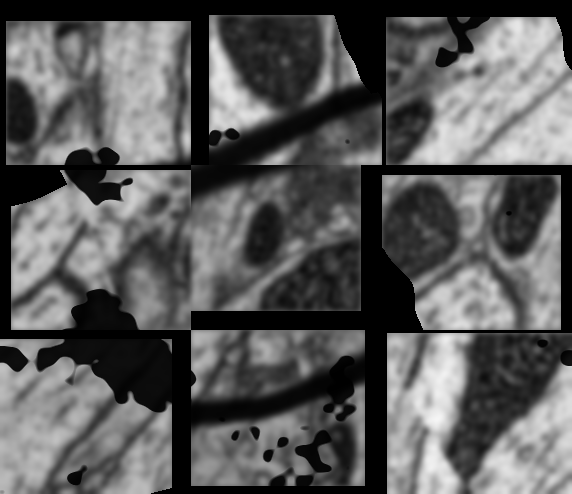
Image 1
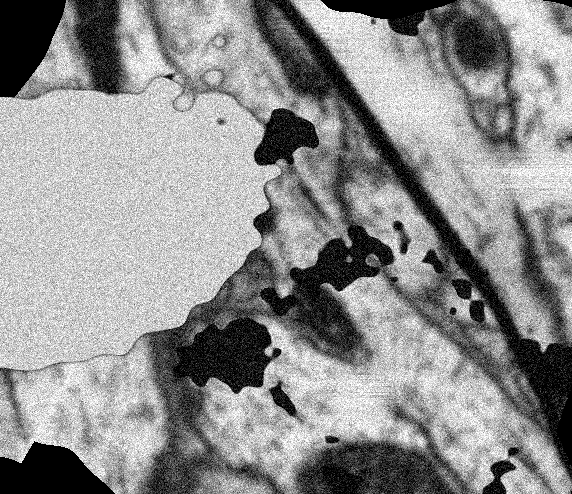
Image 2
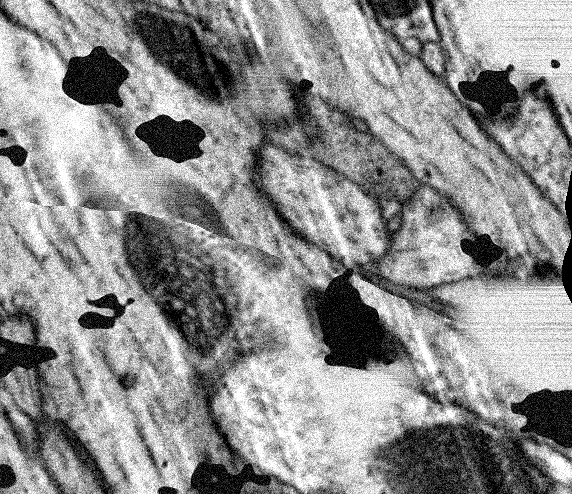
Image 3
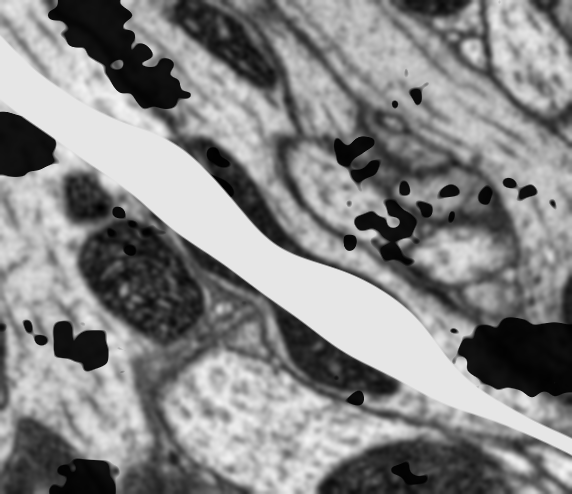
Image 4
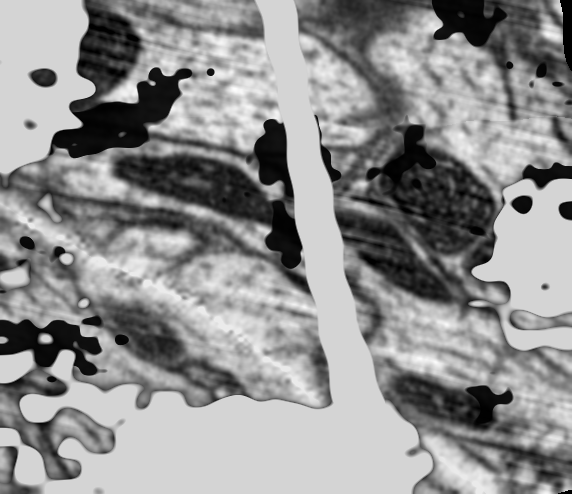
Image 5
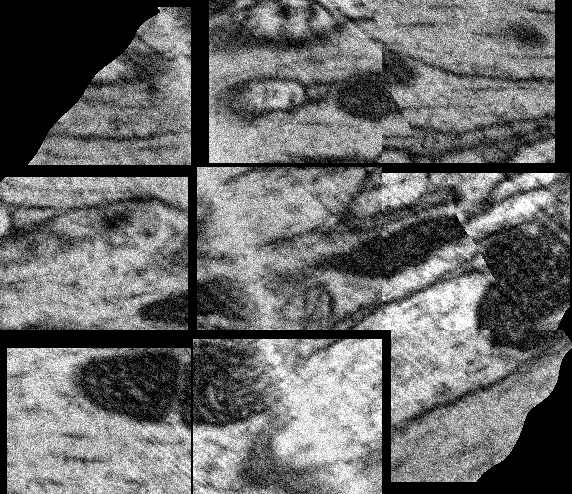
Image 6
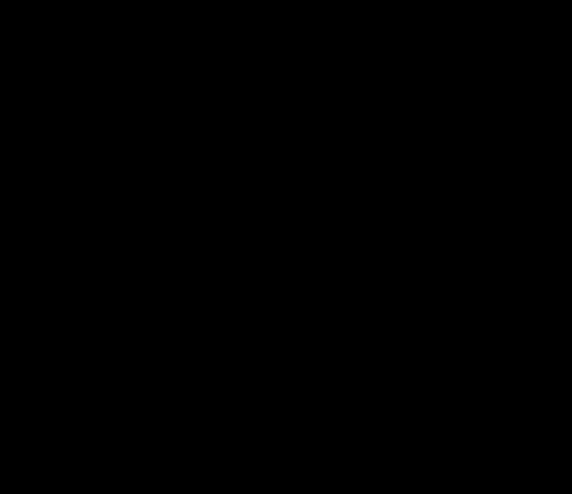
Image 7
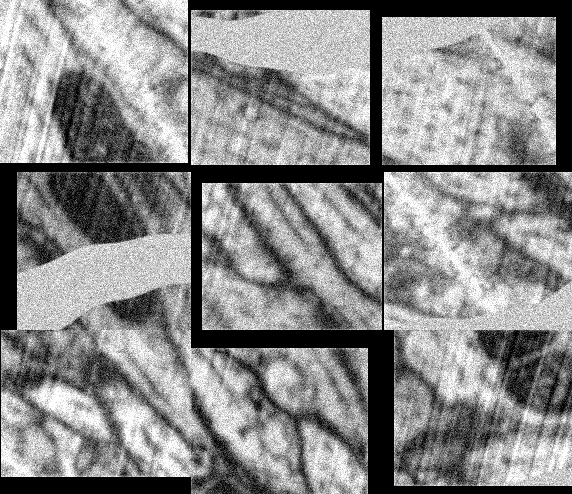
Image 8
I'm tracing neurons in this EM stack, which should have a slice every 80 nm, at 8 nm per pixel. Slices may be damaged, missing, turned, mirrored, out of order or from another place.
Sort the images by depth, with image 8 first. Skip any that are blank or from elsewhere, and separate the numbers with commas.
8, 6, 5, 4, 3, 2, 1

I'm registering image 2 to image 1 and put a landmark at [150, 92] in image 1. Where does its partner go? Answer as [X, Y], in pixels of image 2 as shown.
[425, 381]

